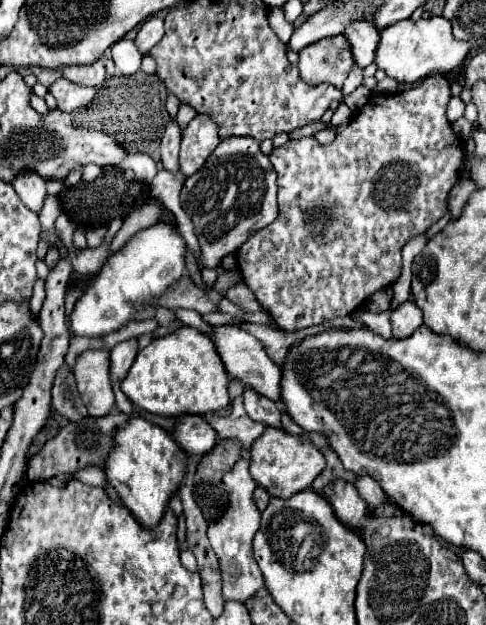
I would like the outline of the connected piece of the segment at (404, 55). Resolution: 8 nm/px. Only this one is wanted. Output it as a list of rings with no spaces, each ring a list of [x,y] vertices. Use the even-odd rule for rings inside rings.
[[[422,17],[418,21],[404,19],[380,33],[380,45],[376,51],[376,65],[388,77],[398,83],[414,83],[428,75],[448,73],[454,67],[462,65],[470,51],[470,43],[462,43],[454,39],[450,21],[444,17]]]

